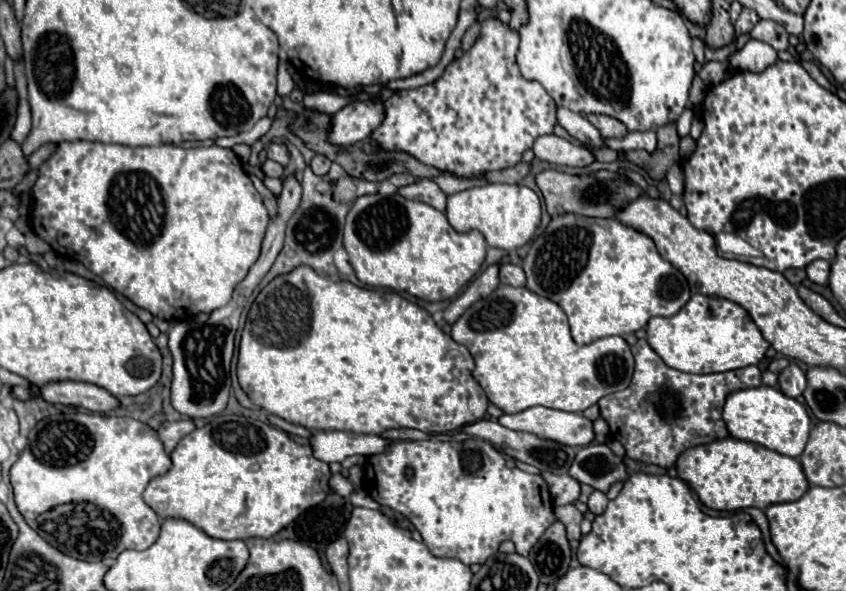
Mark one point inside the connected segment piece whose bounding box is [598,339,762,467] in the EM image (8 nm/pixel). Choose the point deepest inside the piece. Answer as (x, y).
(640, 418)

